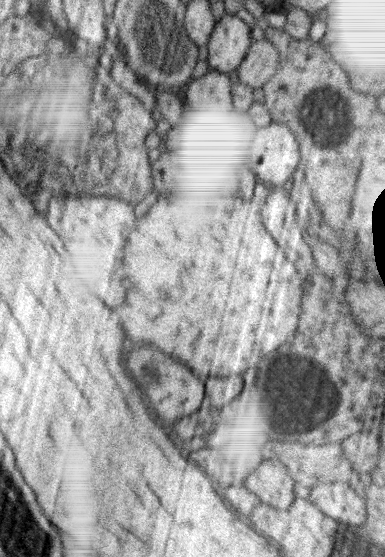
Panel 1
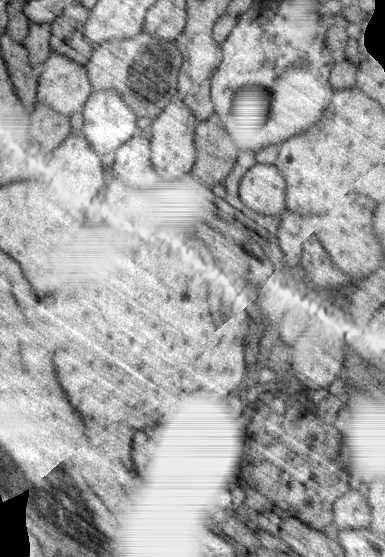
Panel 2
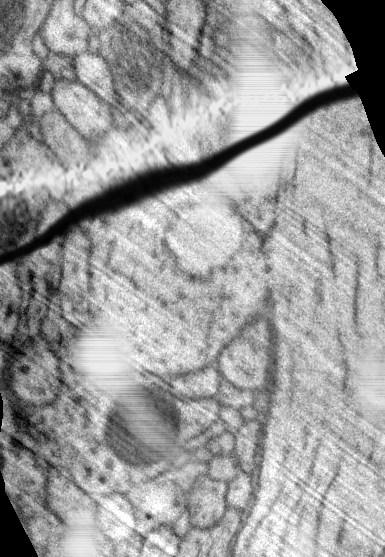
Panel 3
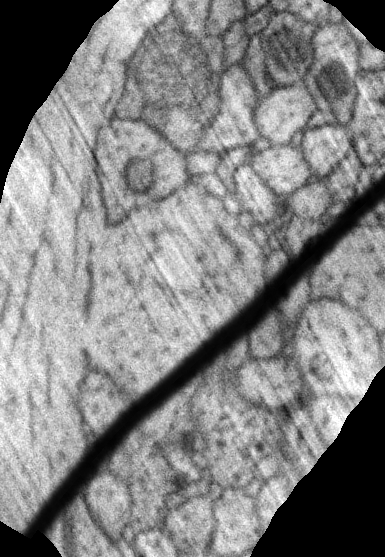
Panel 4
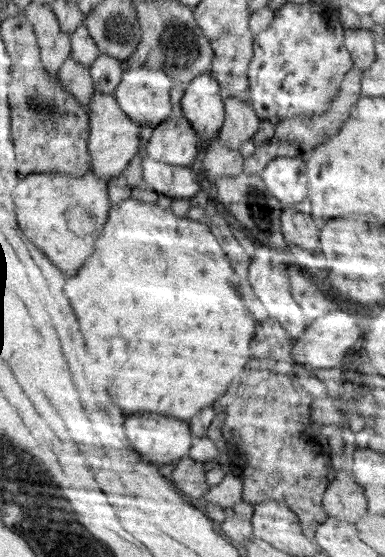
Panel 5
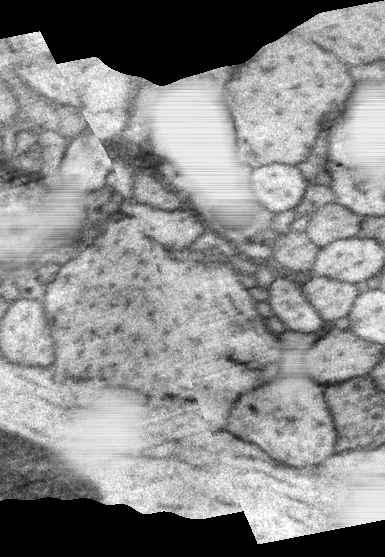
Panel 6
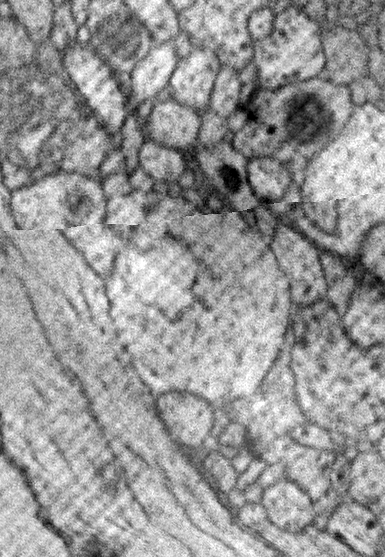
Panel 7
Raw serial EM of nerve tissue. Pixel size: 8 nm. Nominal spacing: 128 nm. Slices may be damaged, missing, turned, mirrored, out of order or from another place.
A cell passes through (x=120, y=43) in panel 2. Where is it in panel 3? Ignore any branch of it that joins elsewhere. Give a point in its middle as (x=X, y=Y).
(x=102, y=8)

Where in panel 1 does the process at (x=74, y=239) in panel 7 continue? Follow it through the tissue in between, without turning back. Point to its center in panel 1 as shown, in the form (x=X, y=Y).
(x=95, y=229)

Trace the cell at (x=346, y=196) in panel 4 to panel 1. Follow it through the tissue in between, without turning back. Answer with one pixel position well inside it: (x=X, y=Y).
(x=255, y=72)

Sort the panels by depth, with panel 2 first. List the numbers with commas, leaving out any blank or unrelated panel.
2, 6, 5, 4, 7, 3, 1

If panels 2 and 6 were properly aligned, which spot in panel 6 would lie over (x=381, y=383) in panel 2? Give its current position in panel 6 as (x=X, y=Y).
(x=43, y=120)

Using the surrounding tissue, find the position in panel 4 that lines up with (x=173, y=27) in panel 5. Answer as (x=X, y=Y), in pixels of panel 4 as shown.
(x=331, y=74)

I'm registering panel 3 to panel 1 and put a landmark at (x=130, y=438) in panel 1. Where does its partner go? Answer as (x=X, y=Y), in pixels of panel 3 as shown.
(x=304, y=381)

